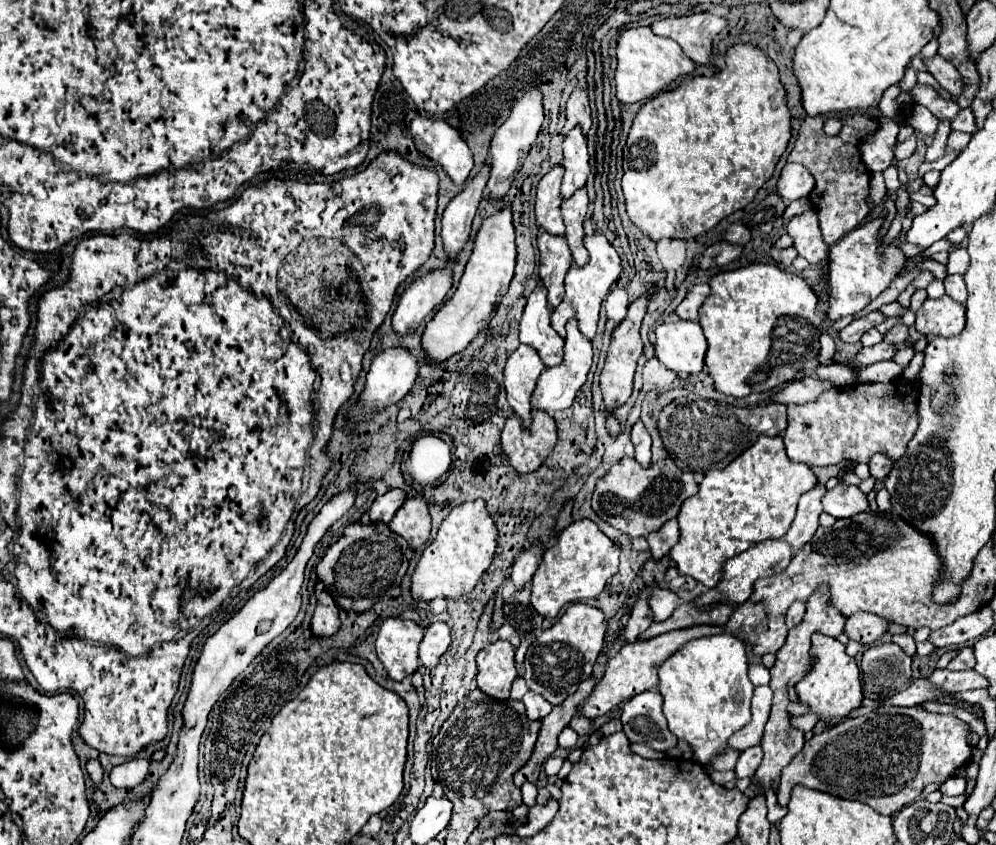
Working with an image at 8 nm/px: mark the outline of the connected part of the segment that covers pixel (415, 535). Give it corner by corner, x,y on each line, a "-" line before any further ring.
421,496
405,500
395,518
389,522
389,528
401,534
411,544
411,548
425,546
431,534
431,516
425,500

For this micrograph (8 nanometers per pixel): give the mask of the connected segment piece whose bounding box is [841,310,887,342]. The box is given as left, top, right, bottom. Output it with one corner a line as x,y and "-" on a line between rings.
881,310
869,312
867,316
863,316
863,318
851,322
849,326
845,326
845,328
841,330
841,340
843,340
843,342
857,342
867,330
871,330
871,328
875,328
877,324
885,322
885,318
887,318
887,316
885,316

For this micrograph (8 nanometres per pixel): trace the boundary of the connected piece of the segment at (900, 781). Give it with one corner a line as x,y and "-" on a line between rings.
923,706
911,708
879,708
877,712
845,720
823,734
815,734
805,742
805,748
793,756
793,760
781,772
781,784
777,790
779,806
787,806
795,784
815,788
845,800
859,800
869,804
883,816
893,816
907,804
915,802
921,790
929,784
943,786
955,772
965,768
973,758
973,746
969,742
969,724
957,716
943,716
927,712

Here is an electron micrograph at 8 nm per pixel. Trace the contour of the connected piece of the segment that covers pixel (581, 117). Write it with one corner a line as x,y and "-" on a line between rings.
575,88
567,100
567,122
563,134
567,134
577,124
581,124
581,128
587,134
591,126
591,108
589,108
589,94
583,88

